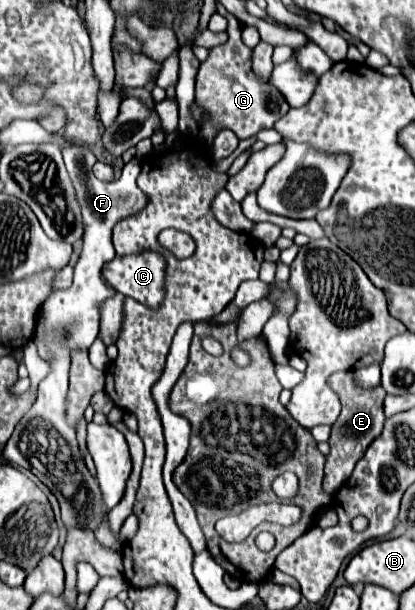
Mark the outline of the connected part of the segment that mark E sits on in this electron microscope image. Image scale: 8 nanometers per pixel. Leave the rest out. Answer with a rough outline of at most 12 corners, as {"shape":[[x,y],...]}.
{"shape":[[350,371],[328,385],[340,417],[328,439],[324,491],[332,495],[384,425],[382,387],[360,389]]}

